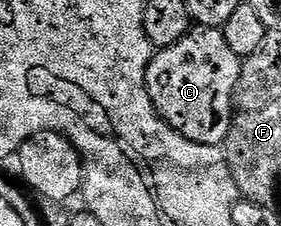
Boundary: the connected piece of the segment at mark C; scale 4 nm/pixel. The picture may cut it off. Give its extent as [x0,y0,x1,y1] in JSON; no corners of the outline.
[142,36,229,147]

